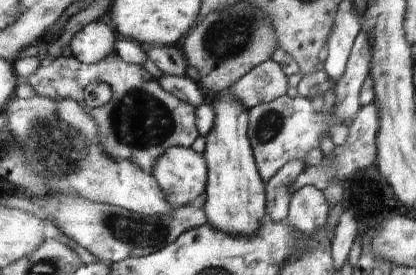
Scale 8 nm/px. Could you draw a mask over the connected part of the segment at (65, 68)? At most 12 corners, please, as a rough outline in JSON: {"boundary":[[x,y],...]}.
{"boundary":[[118,53],[94,64],[45,58],[24,78],[42,97],[83,102],[104,153],[154,174],[194,147],[198,115],[148,67]]}

